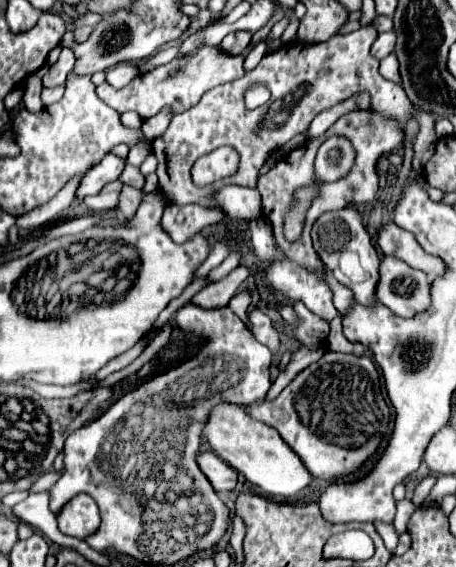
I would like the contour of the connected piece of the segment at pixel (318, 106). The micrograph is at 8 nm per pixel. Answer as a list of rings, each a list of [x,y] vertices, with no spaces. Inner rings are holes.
[[[367,25],[367,27],[361,27],[359,31],[353,31],[353,33],[347,33],[347,35],[337,35],[325,43],[311,43],[311,45],[301,45],[301,43],[291,43],[287,47],[281,47],[277,51],[271,51],[267,53],[259,65],[251,71],[245,71],[245,75],[241,79],[235,79],[231,83],[225,83],[225,85],[219,85],[215,89],[211,89],[209,93],[203,95],[203,99],[183,111],[181,115],[175,115],[171,125],[167,127],[167,131],[159,137],[159,141],[155,139],[153,141],[153,153],[157,155],[157,175],[159,175],[159,187],[161,191],[167,195],[167,199],[173,203],[173,205],[187,205],[187,203],[197,203],[201,207],[207,207],[207,209],[219,209],[225,215],[225,211],[221,209],[221,205],[215,201],[213,193],[217,193],[223,185],[211,185],[211,187],[195,187],[191,177],[189,177],[189,171],[191,171],[191,165],[205,153],[221,147],[221,145],[231,145],[235,147],[239,153],[241,153],[241,169],[237,175],[229,177],[227,179],[227,185],[243,185],[243,187],[257,187],[257,179],[259,179],[259,169],[265,165],[265,161],[269,159],[269,155],[283,147],[291,137],[295,137],[297,133],[305,131],[311,121],[325,109],[341,103],[343,99],[347,99],[349,95],[355,95],[357,91],[369,91],[371,93],[371,109],[375,111],[381,111],[383,115],[389,115],[393,119],[397,119],[401,125],[407,123],[407,119],[411,115],[415,115],[421,123],[421,129],[417,133],[413,142],[413,169],[415,171],[423,171],[425,163],[431,159],[433,155],[433,141],[437,141],[437,135],[435,135],[435,121],[429,113],[423,113],[423,111],[417,111],[411,101],[407,99],[403,87],[399,83],[393,83],[389,79],[385,79],[381,73],[379,73],[379,61],[375,57],[371,57],[371,45],[375,43],[377,39],[377,29],[373,25]],[[255,81],[263,81],[271,87],[271,99],[267,105],[261,105],[253,111],[249,111],[243,103],[243,97],[241,97],[241,85],[251,85]]]

